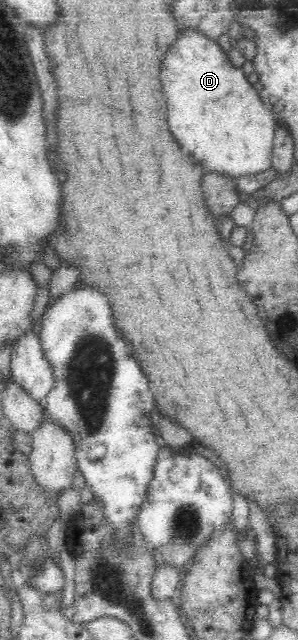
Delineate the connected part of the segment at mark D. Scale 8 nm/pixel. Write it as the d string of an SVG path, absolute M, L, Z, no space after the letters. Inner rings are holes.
M187 28L183 35L179 35L177 43L173 43L173 47L169 49L169 55L165 57L165 61L161 63L161 81L163 81L163 87L165 87L165 97L167 97L167 111L169 111L169 127L171 127L171 133L173 137L177 139L177 143L181 147L185 147L199 163L203 166L203 171L215 174L223 174L231 178L240 178L243 176L256 175L267 169L271 168L272 153L274 146L274 137L276 130L275 116L273 116L272 107L269 104L265 105L261 102L259 94L252 85L247 82L245 75L240 67L233 66L227 59L227 54L221 50L221 47L217 42L205 38L201 32L193 30L193 28Z

